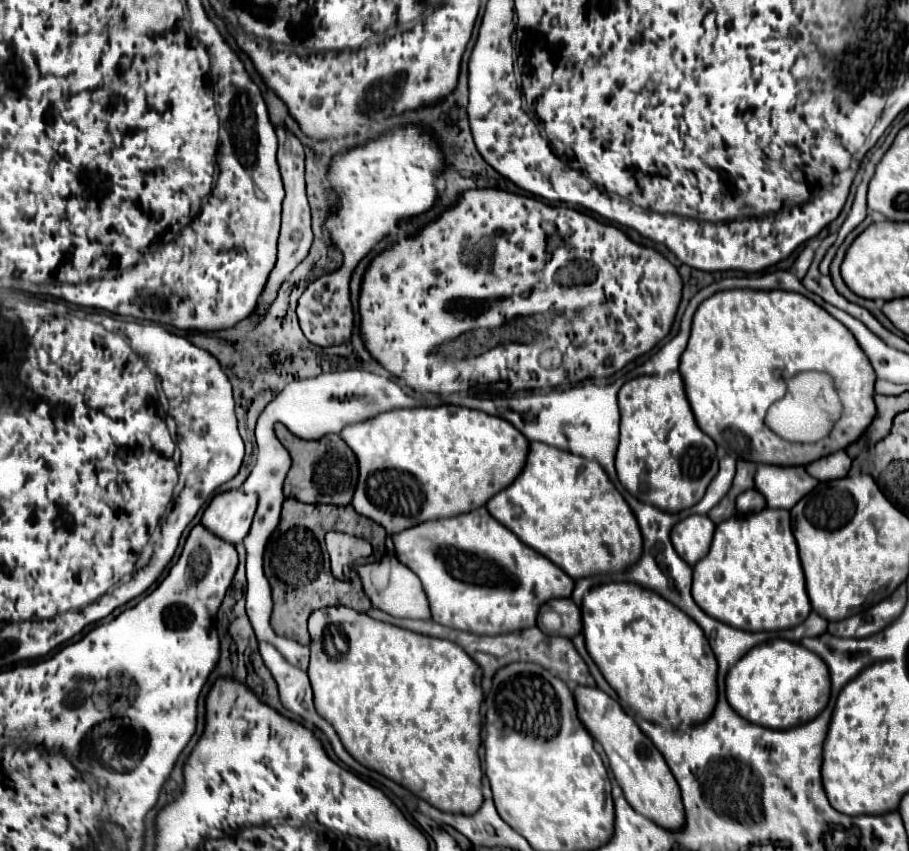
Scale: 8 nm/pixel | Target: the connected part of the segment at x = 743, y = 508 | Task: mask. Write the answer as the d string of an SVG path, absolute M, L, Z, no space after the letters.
M747 490L737 496L737 512L739 514L751 514L765 508L765 498L757 490Z

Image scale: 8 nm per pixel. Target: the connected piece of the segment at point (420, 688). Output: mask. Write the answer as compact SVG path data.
M327 606L309 616L309 636L311 636L311 662L309 662L309 680L313 686L313 696L315 696L315 708L319 716L323 716L339 734L345 750L359 760L365 768L371 768L393 782L401 784L403 788L411 790L415 796L423 798L425 802L431 802L439 810L447 810L453 814L473 814L479 810L483 802L481 794L481 762L479 762L479 746L481 746L481 716L479 716L479 706L483 702L483 692L481 692L481 668L477 662L455 642L441 640L441 638L429 638L423 634L415 634L405 628L397 628L387 622L379 622L363 612L355 612L347 606Z

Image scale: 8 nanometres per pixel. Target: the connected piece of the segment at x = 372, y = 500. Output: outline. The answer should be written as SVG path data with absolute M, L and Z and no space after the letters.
M451 404L435 408L393 408L345 426L339 436L353 450L359 464L357 488L351 500L355 512L375 520L389 534L415 526L417 522L455 516L485 506L495 492L515 480L515 474L523 468L523 458L527 458L527 438L507 420Z

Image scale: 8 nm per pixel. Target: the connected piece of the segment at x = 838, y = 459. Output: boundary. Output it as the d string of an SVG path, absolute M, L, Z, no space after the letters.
M837 450L833 454L829 454L829 456L813 460L813 462L809 462L805 466L807 474L811 474L817 480L843 478L843 476L847 476L849 468L851 468L851 458L843 450Z

